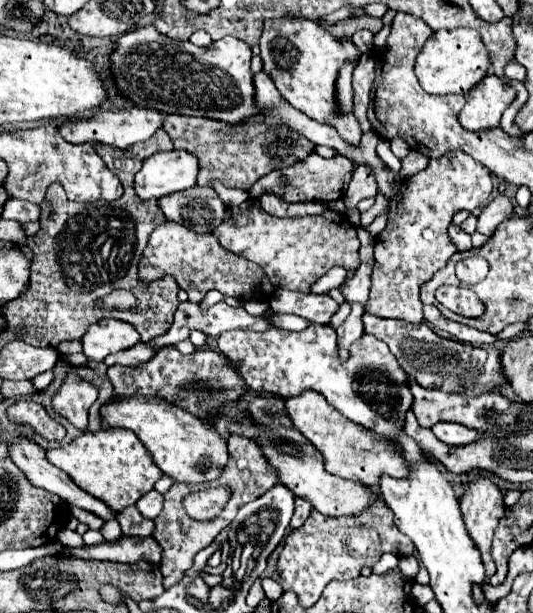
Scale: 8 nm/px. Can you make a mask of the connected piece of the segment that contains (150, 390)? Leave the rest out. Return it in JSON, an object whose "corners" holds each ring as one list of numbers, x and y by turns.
{"corners":[[162,347,160,353,156,353,156,357,144,365,108,367,108,377,114,385,116,397,128,395,160,397,194,413,198,419,206,417,206,413,214,413,214,405,218,405,218,401,236,401,246,391,242,377,234,373,234,365,230,365,226,357,210,349,198,349,194,355,180,355,174,347]]}

